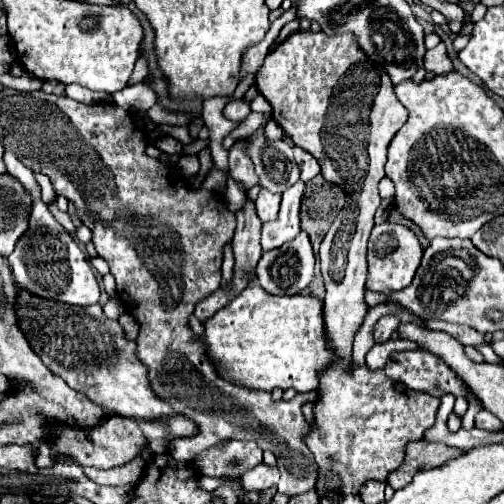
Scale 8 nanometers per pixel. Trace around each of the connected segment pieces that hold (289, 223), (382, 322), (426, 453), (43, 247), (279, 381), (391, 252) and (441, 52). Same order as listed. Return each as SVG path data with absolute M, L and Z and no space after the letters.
M296 182L282 194L282 204L280 204L280 214L274 222L264 222L262 224L262 250L274 250L280 248L282 244L290 242L298 232L300 232L300 200L304 192L304 182Z
M382 316L382 318L378 320L378 324L374 326L374 340L376 340L376 342L386 342L398 326L400 326L400 320L397 317Z
M414 442L410 444L410 448L406 448L406 460L402 462L402 468L398 468L394 474L388 476L388 484L398 490L402 486L406 486L414 474L446 464L452 458L462 456L464 450L454 448L454 446L446 446L446 444L430 444L430 442Z
M12 152L4 154L4 164L6 164L8 172L22 182L24 190L30 194L30 200L32 200L28 230L22 234L14 252L8 256L16 284L20 288L28 290L30 294L46 298L46 300L64 302L64 304L72 304L72 306L96 304L100 298L100 286L98 286L94 268L90 266L82 248L64 230L64 226L54 220L48 206L42 202L40 184L36 182L34 172L30 168L26 168Z
M248 286L230 304L218 310L204 324L206 356L216 366L218 374L238 386L266 390L294 388L296 392L312 392L318 388L318 368L330 360L330 352L322 348L322 302L314 296L272 296L260 286Z
M382 222L382 224L374 226L372 234L370 234L370 242L368 242L366 290L390 296L394 290L406 288L414 278L420 258L422 258L422 246L412 230L408 230L406 226L400 226L400 224L390 224L390 222Z
M440 42L432 50L426 50L426 54L424 54L424 68L428 72L434 72L434 74L446 74L446 72L452 72L454 70L452 68L452 60L446 54L444 42Z

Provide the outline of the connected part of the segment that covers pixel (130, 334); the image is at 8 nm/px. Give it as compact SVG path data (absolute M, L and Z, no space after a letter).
M124 314L124 316L120 318L120 324L126 328L126 338L136 340L136 336L138 336L138 322L136 322L130 314Z

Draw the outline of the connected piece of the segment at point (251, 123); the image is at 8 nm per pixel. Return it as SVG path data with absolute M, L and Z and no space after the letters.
M252 112L246 120L242 120L242 124L232 132L234 136L244 136L244 134L248 134L248 132L256 132L260 126L264 126L266 124L266 116L264 114L256 114L256 112Z

